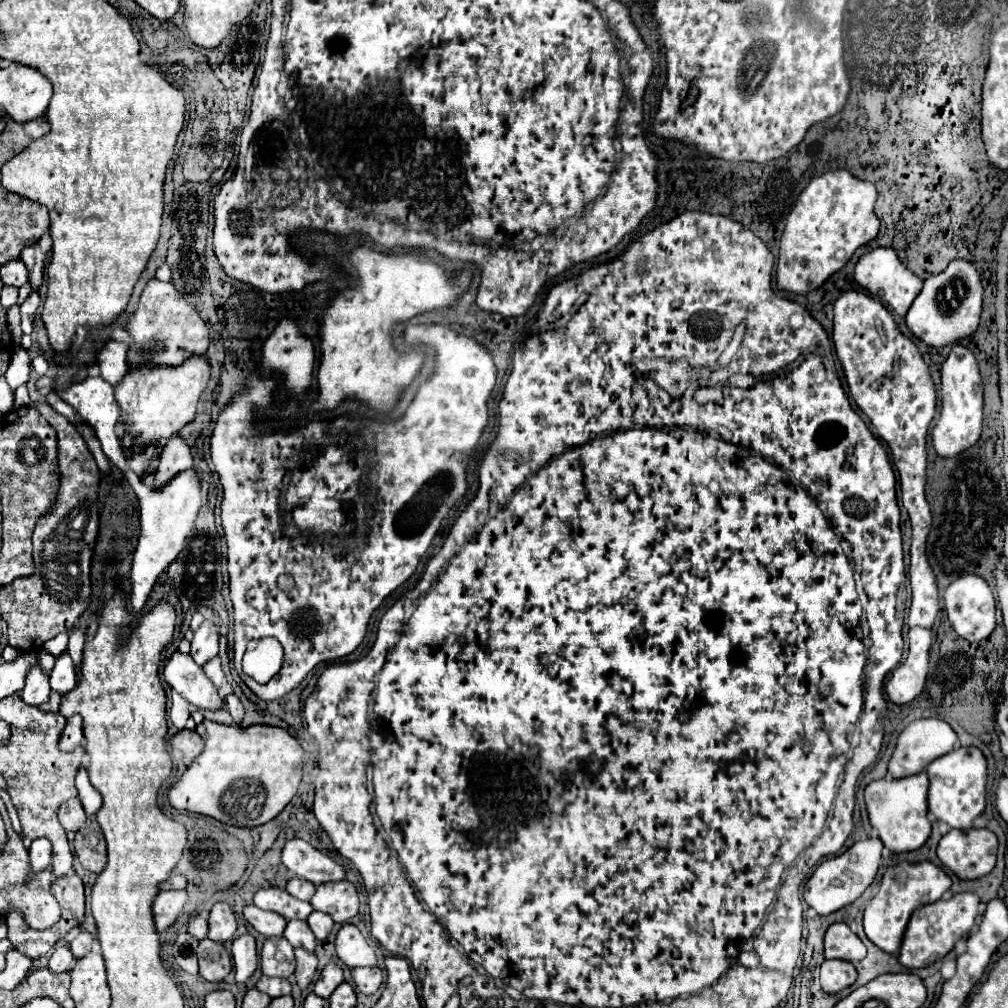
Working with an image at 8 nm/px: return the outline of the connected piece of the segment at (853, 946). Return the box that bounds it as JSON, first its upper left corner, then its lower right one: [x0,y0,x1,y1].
[824,923,866,963]

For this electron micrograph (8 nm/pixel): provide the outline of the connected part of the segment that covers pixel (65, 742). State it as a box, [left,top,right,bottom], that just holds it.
[60,717,84,751]

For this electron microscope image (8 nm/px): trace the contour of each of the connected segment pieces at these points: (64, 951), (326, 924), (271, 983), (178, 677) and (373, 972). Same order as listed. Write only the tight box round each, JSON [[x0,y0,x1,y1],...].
[[48,947,72,973],[308,911,334,941],[256,975,290,997],[164,651,222,709],[352,967,382,995]]

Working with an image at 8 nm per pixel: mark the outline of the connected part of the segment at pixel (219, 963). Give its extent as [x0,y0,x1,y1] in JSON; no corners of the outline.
[198,939,232,981]

